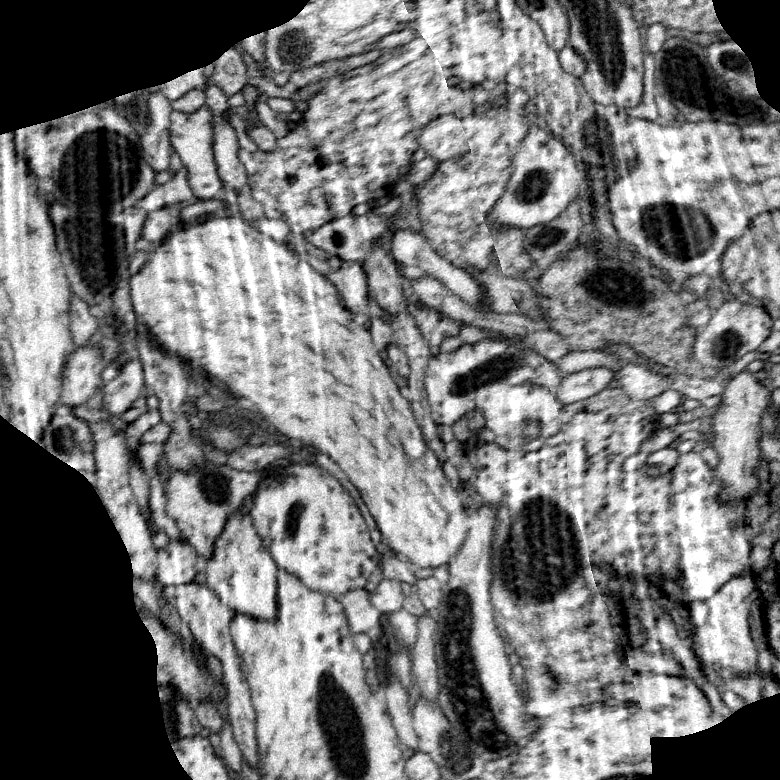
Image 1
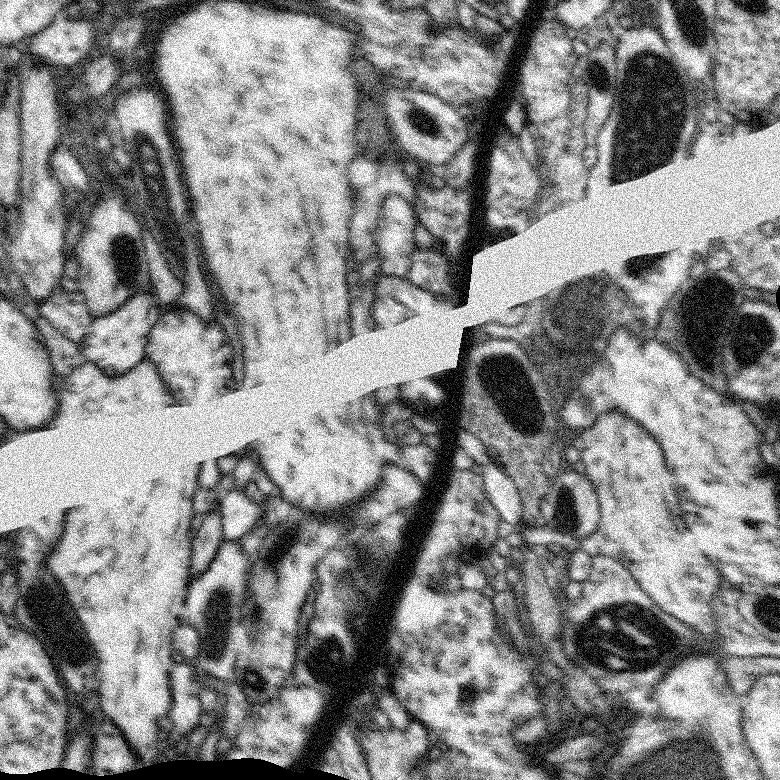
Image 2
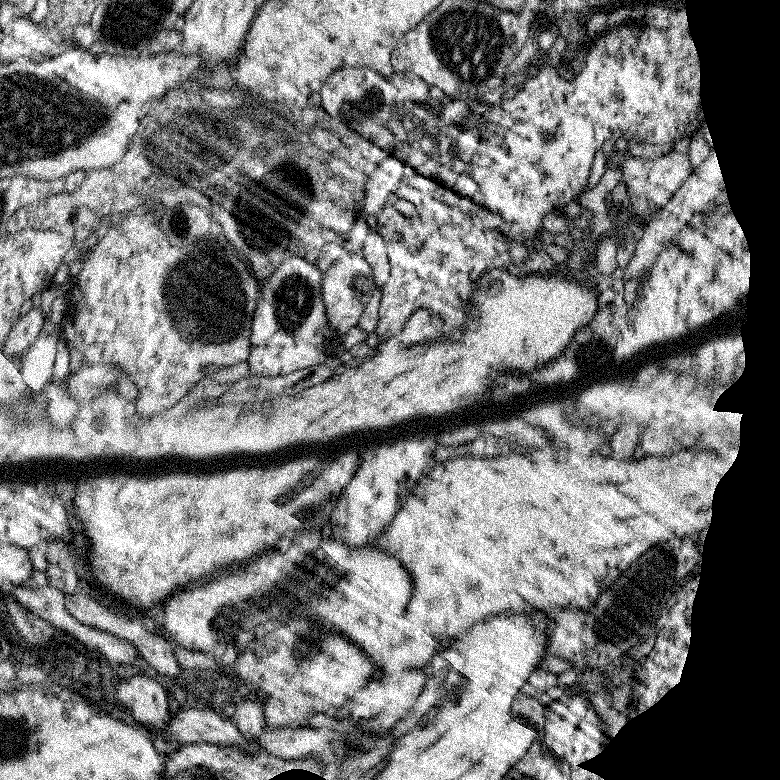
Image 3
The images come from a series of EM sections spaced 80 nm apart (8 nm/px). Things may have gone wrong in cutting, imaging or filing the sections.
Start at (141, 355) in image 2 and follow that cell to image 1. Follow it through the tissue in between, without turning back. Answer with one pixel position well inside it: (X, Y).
(240, 569)

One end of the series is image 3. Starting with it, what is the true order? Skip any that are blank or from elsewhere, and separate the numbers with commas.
3, 2, 1

